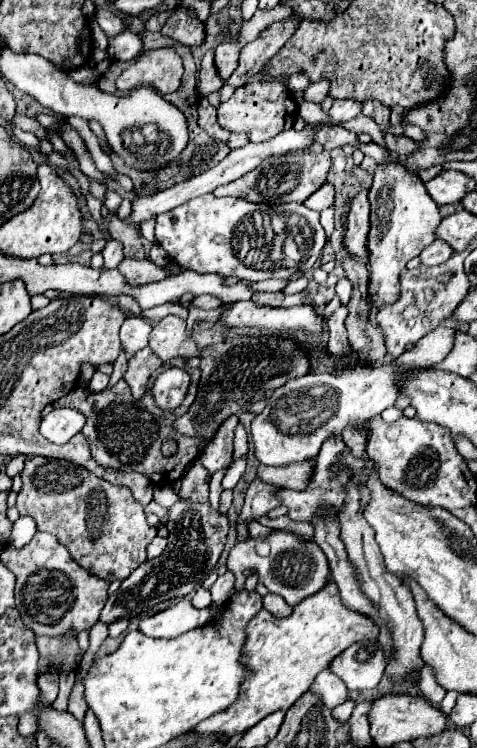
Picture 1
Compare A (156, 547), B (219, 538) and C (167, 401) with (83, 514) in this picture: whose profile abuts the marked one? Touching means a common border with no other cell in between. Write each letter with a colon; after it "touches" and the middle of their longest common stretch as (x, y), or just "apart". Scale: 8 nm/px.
A: touches (147, 546)
B: touches (134, 569)
C: apart

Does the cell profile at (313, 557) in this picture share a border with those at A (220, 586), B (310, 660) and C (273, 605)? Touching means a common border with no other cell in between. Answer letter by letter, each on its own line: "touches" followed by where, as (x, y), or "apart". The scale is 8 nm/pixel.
A: touches (234, 579)
B: touches (313, 593)
C: touches (281, 597)

